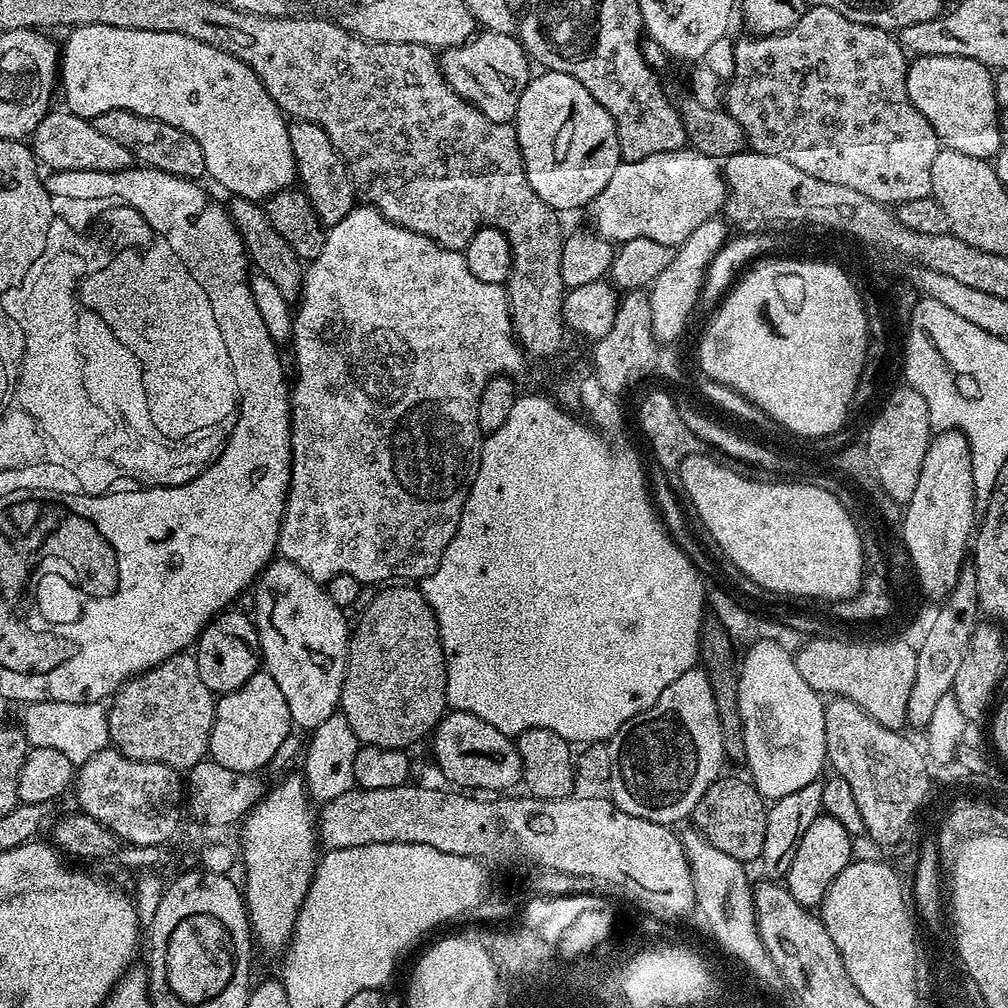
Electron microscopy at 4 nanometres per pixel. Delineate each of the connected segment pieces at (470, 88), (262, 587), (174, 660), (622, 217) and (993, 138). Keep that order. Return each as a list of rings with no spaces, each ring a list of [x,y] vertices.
[[[481,31],[464,44],[445,48],[439,53],[440,68],[446,82],[463,99],[468,100],[490,122],[512,124],[516,119],[518,98],[530,79],[530,57],[515,35]]]
[[[283,558],[273,559],[271,564],[266,565],[260,571],[260,575],[254,581],[254,591],[257,600],[257,610],[254,615],[254,623],[256,633],[260,639],[259,653],[262,657],[262,664],[266,671],[270,674],[270,678],[274,678],[274,682],[278,682],[278,690],[282,690],[282,698],[286,698],[286,706],[290,706],[290,718],[293,725],[297,729],[306,728],[313,730],[321,726],[322,722],[326,721],[330,715],[334,715],[340,706],[340,695],[342,694],[342,686],[344,685],[344,671],[348,665],[348,638],[350,635],[350,620],[346,617],[345,609],[339,608],[333,600],[330,599],[327,587],[321,581],[310,578],[310,574],[302,574],[302,570],[298,570],[298,566],[294,566],[294,562]]]
[[[182,651],[177,656],[166,658],[149,672],[126,681],[111,697],[107,705],[111,747],[121,752],[126,758],[164,763],[177,770],[189,770],[208,756],[216,701],[217,697],[208,689],[206,682],[202,682],[198,674],[198,662],[195,655]]]
[[[685,146],[662,154],[650,154],[650,158],[625,160],[614,170],[610,182],[606,182],[602,194],[594,198],[590,205],[591,227],[602,239],[619,246],[630,238],[654,238],[654,242],[679,246],[702,226],[702,222],[715,220],[721,215],[720,207],[730,193],[724,182],[724,173],[717,157],[702,154],[698,149]]]
[[[918,56],[908,65],[906,90],[910,94],[910,102],[914,102],[914,106],[918,106],[918,110],[926,118],[926,122],[930,122],[930,126],[934,126],[936,137],[943,147],[962,150],[962,154],[970,154],[970,158],[991,161],[1002,147],[992,78],[993,73],[985,64],[979,64],[970,58]]]

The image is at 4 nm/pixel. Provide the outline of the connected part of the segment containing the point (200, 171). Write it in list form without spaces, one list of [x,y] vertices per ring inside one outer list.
[[[106,110],[94,118],[94,123],[98,134],[106,134],[106,138],[114,138],[114,142],[126,146],[126,150],[130,150],[141,165],[187,180],[199,181],[205,175],[202,146],[198,146],[198,142],[194,142],[190,134],[178,130],[178,126],[139,116],[130,110]]]

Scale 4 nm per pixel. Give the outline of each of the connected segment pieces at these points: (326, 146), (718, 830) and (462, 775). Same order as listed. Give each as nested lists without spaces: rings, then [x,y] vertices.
[[[292,120],[288,124],[290,150],[294,150],[296,178],[299,187],[306,194],[310,206],[314,206],[314,214],[321,224],[331,226],[342,222],[346,214],[357,203],[356,187],[352,185],[350,174],[346,170],[344,160],[336,152],[334,142],[320,126],[305,120]]]
[[[721,774],[708,787],[706,794],[702,794],[690,820],[691,823],[696,823],[693,824],[695,831],[701,832],[710,842],[710,846],[718,846],[722,854],[730,854],[730,858],[738,858],[745,862],[756,862],[759,861],[762,846],[766,842],[768,808],[765,797],[760,795],[751,779],[741,776]]]
[[[449,711],[440,719],[440,723],[436,725],[431,733],[432,740],[432,756],[436,759],[436,764],[440,767],[440,772],[449,780],[449,785],[455,786],[460,790],[476,790],[472,788],[481,788],[484,794],[500,794],[505,790],[512,790],[515,784],[519,785],[524,779],[524,771],[522,770],[522,758],[516,749],[516,741],[513,737],[502,734],[502,730],[494,730],[494,726],[490,726],[490,722],[482,722],[482,718],[478,718],[469,712]]]

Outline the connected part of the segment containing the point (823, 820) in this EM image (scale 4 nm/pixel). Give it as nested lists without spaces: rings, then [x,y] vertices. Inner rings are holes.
[[[820,815],[810,822],[808,829],[802,834],[800,845],[796,848],[794,862],[790,862],[790,870],[786,877],[788,893],[806,908],[815,909],[824,901],[826,890],[830,890],[830,882],[846,870],[846,866],[852,863],[854,837],[838,822],[838,818]]]

